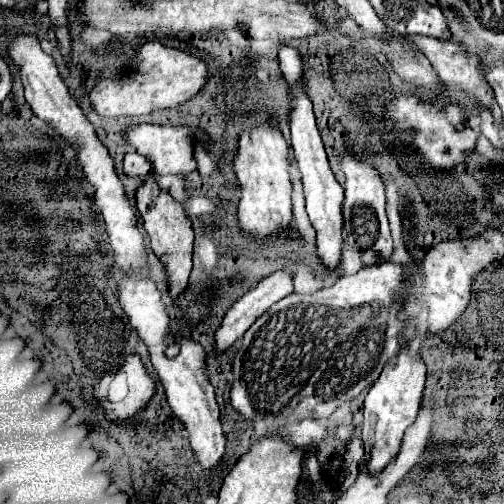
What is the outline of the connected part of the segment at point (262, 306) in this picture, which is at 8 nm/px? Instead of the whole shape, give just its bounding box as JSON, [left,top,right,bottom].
[215,270,293,350]

